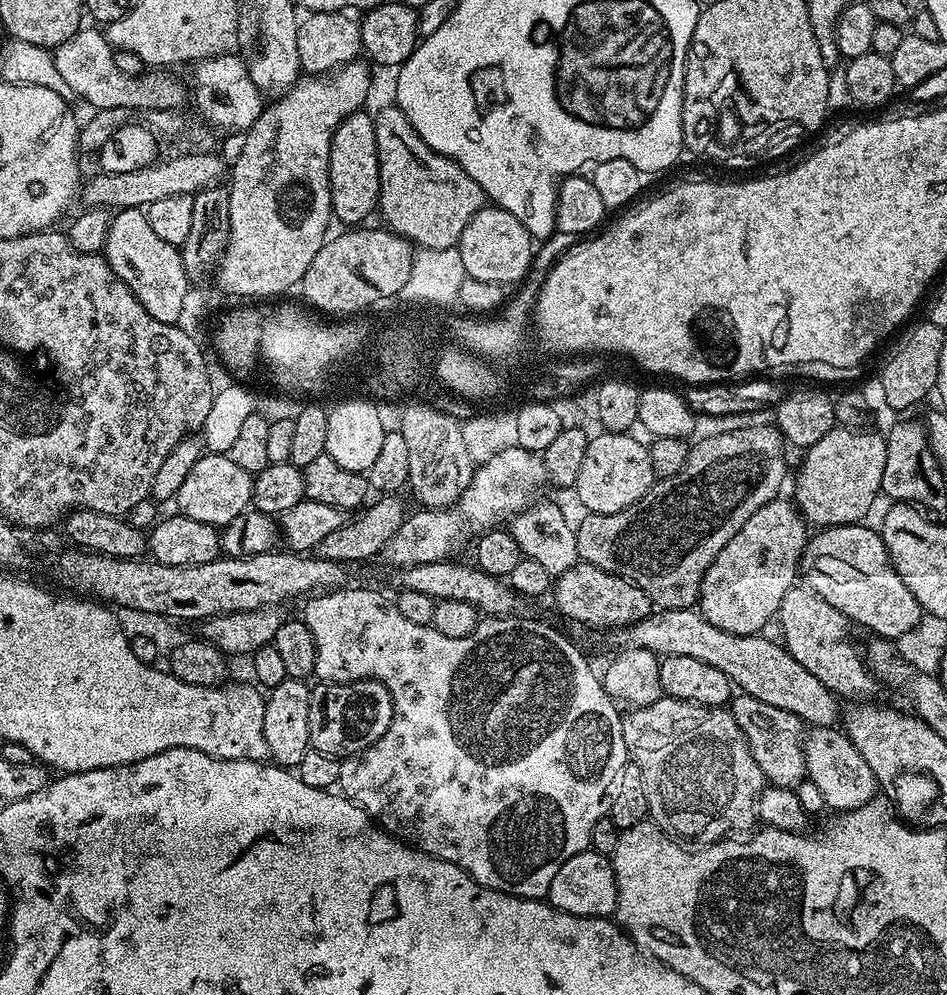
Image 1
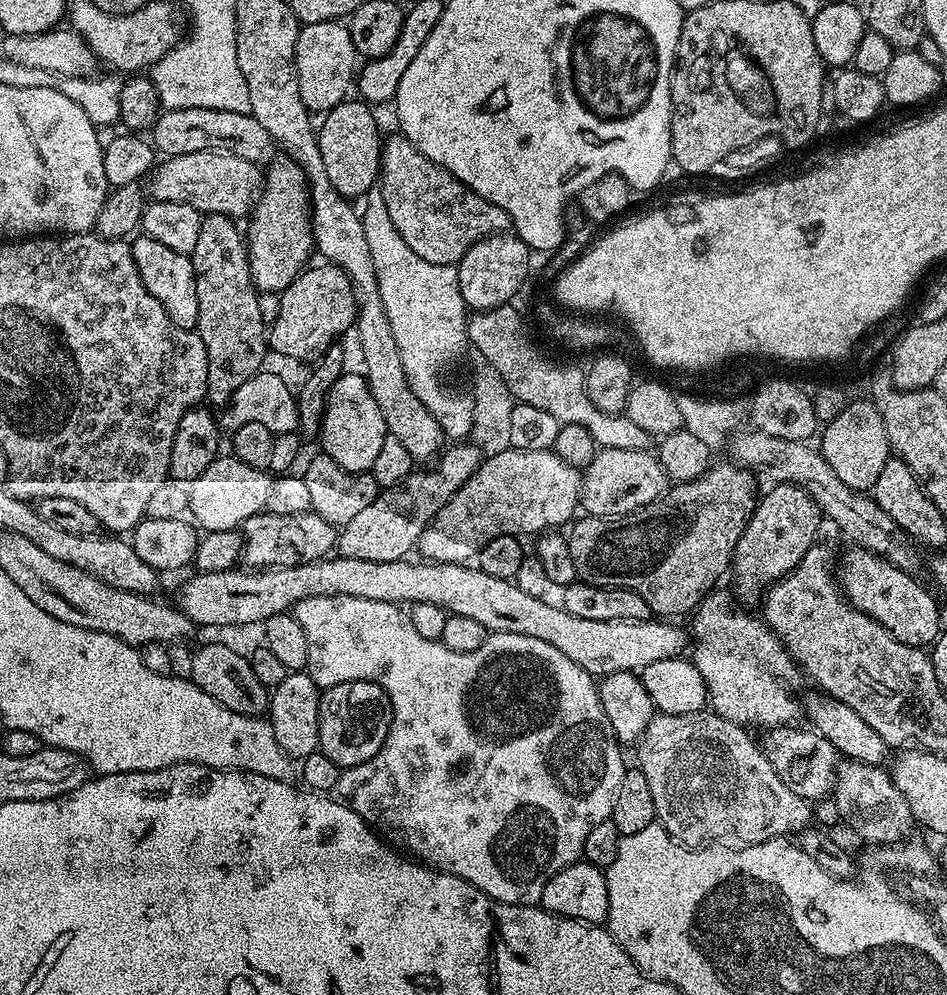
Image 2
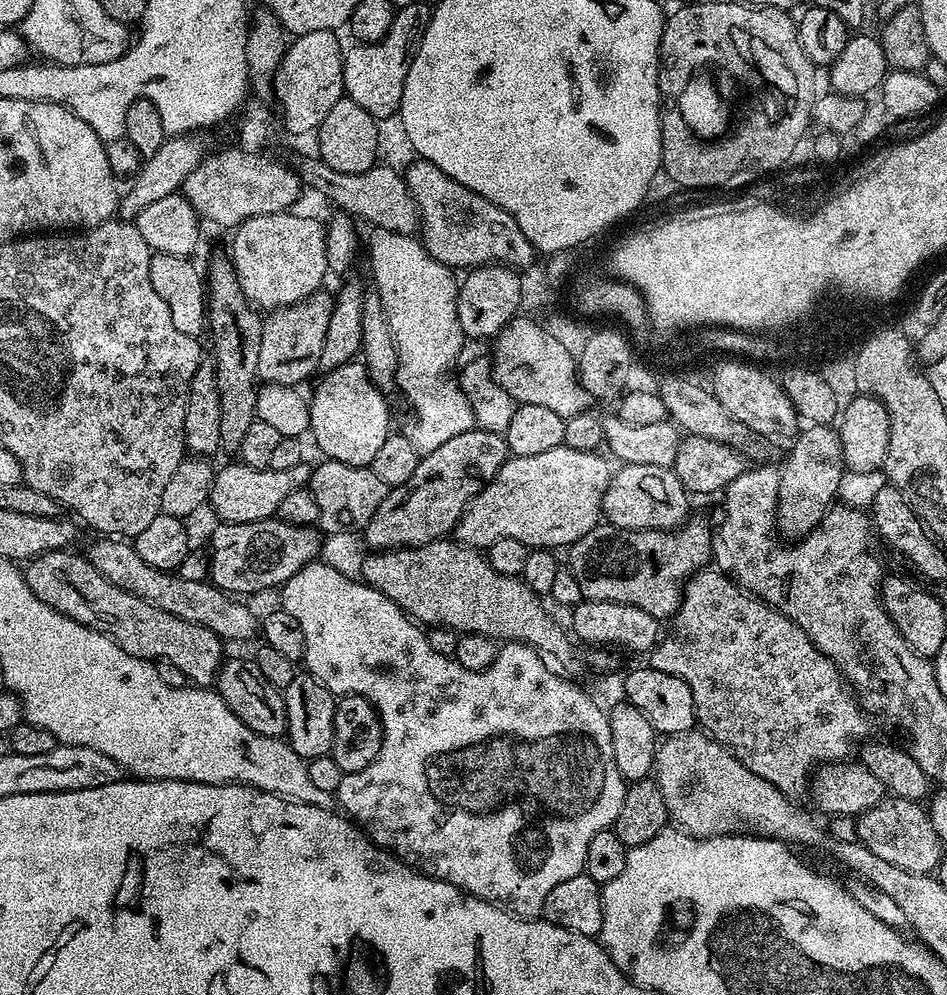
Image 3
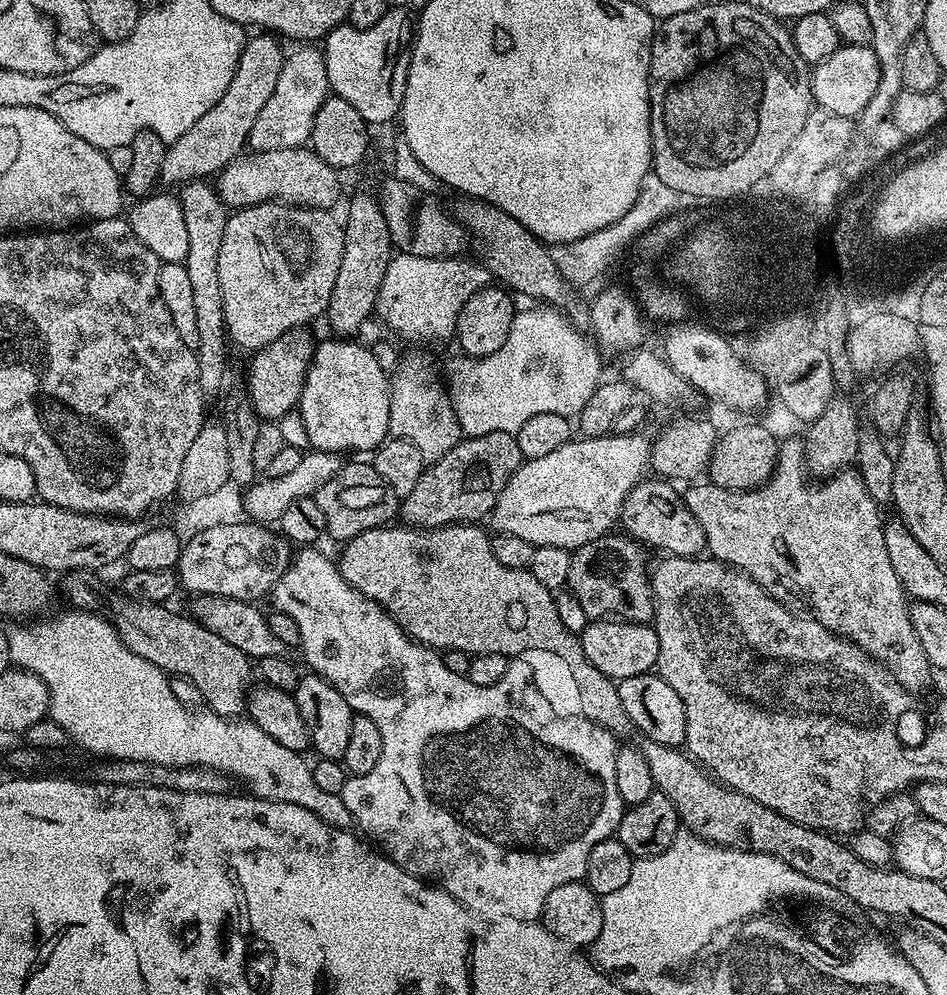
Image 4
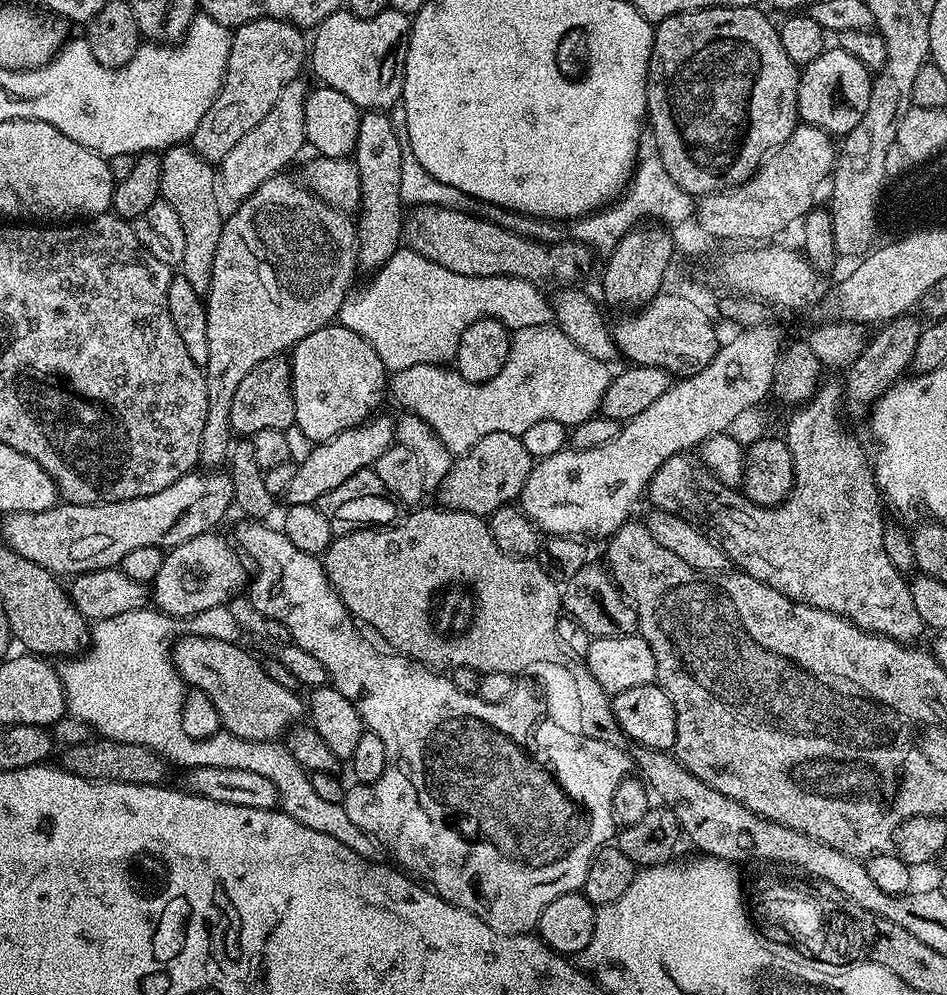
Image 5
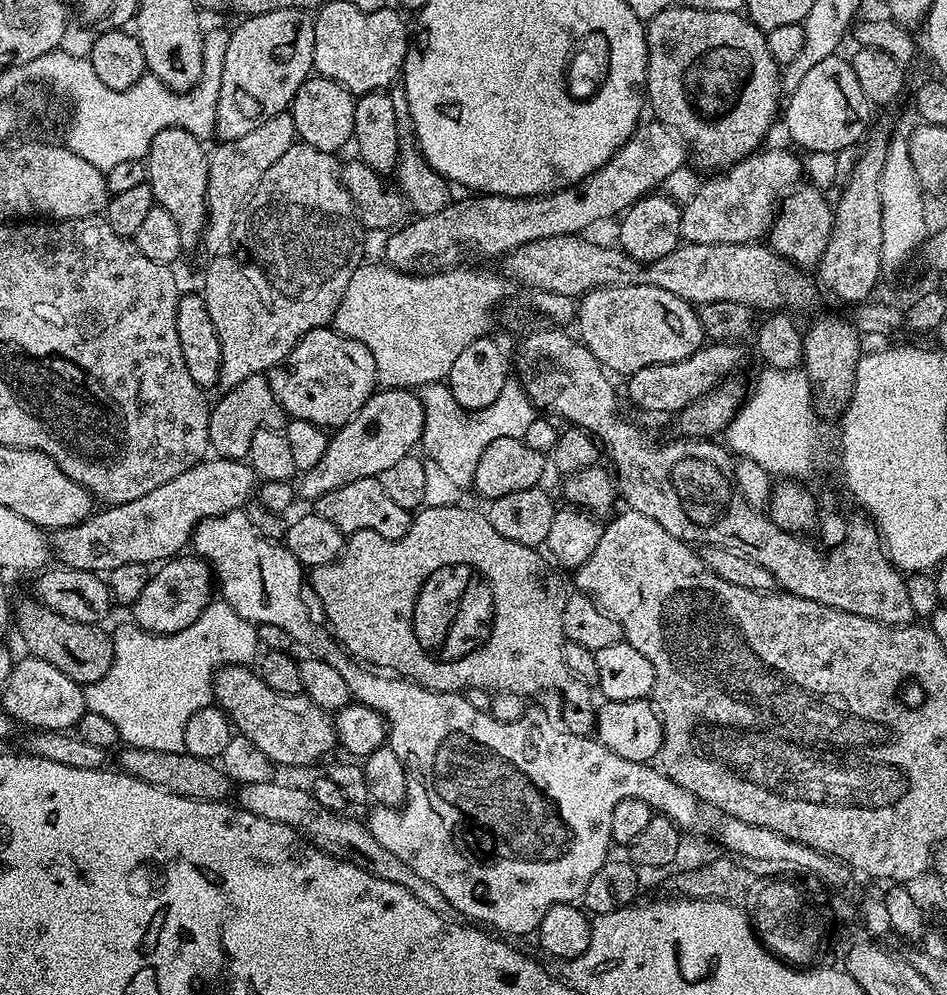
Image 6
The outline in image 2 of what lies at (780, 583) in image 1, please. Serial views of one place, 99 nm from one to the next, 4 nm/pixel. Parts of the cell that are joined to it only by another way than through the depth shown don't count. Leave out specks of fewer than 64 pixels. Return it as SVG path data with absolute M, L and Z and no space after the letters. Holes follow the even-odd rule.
M774 484L767 490L765 496L763 493L757 499L752 517L738 538L732 555L730 580L732 576L735 595L741 601L759 601L777 580L793 572L817 543L816 531L820 528L822 513L814 498L797 484Z

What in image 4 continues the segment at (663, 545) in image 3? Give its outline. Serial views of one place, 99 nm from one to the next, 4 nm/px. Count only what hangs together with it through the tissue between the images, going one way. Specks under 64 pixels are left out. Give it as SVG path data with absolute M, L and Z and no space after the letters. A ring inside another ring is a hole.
M616 535L599 536L594 542L586 542L572 552L567 591L582 602L582 610L586 610L593 620L615 618L632 624L647 624L654 616L649 553L645 545L631 536Z

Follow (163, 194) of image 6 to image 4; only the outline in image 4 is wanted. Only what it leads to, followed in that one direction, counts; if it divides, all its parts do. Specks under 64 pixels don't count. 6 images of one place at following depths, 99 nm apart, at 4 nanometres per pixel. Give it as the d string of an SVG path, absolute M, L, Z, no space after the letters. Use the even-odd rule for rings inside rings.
M207 179L190 180L179 189L182 218L186 218L186 235L190 237L190 250L186 250L184 265L190 274L194 293L194 306L198 321L199 347L194 351L198 362L198 382L205 398L220 392L224 375L228 372L228 347L222 310L222 286L218 283L218 249L222 247L222 234L226 234L229 209L220 199L219 191Z

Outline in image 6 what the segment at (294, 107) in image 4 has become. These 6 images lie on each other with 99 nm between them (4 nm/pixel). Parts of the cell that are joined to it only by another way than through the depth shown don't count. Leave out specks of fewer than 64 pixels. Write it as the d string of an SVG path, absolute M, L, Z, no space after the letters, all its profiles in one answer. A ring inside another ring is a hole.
M281 114L270 118L266 122L262 122L262 126L258 126L258 130L250 130L250 134L242 134L242 138L237 140L226 140L217 143L216 149L211 149L208 157L208 219L206 221L207 239L227 241L232 223L236 220L236 216L244 207L247 199L251 196L252 191L258 186L258 182L262 178L262 174L266 174L266 170L270 170L270 166L274 166L274 162L278 162L278 158L282 158L282 154L286 154L286 150L290 150L290 146L297 143L296 127L292 121L291 115Z

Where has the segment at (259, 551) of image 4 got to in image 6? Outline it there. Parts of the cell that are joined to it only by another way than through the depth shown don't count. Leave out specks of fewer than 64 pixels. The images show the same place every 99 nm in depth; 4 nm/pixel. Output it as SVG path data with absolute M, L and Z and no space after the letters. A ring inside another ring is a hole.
M181 554L163 561L155 571L149 575L136 603L131 605L130 612L136 619L133 620L135 627L158 636L169 636L178 630L186 630L186 626L190 626L190 622L194 622L194 618L198 618L198 614L202 614L204 607L214 599L212 569L208 567L207 560L195 554Z

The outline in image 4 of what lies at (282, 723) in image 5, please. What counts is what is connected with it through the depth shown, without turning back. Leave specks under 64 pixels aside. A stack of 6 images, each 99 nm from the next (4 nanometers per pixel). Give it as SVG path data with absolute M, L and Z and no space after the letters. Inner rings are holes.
M119 599L112 604L110 619L116 626L116 633L120 635L121 642L127 648L134 650L134 654L146 658L146 662L158 666L169 677L181 676L194 682L201 691L203 703L217 716L236 718L241 715L239 712L245 711L246 697L250 691L248 679L254 676L254 668L249 656L242 654L242 650L230 646L230 642L218 638L218 634L210 634L210 630L206 630L206 626L202 626L191 615L179 616L164 604L142 604L138 600Z

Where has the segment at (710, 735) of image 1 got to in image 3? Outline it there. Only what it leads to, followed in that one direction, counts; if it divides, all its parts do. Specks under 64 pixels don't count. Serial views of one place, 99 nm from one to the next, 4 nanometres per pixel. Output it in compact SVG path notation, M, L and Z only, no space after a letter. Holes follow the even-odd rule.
M702 730L667 737L657 747L654 778L665 799L669 819L690 836L753 834L788 844L820 847L829 842L827 831L816 817L801 811L791 797L759 778L727 747Z

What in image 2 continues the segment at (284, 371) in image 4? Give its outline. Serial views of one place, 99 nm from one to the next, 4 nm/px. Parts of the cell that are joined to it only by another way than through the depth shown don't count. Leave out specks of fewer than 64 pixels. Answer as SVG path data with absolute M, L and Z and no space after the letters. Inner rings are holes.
M320 262L317 268L308 266L301 271L300 275L286 286L284 291L279 293L278 300L280 305L276 308L276 317L271 317L270 327L266 332L266 344L280 356L289 356L292 360L308 360L315 362L323 356L329 344L333 343L334 338L340 338L344 331L351 329L355 325L358 315L356 299L350 278L336 264Z

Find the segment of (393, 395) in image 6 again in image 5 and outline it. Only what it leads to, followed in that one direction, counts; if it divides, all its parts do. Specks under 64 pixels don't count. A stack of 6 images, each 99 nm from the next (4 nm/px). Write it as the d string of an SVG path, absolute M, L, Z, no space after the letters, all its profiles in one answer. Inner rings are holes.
M373 415L371 418L358 425L357 428L342 430L334 438L323 442L313 443L309 457L296 464L294 482L290 482L286 493L289 505L316 504L334 486L342 486L346 478L354 478L354 474L371 469L386 450L397 443L395 419L388 416Z

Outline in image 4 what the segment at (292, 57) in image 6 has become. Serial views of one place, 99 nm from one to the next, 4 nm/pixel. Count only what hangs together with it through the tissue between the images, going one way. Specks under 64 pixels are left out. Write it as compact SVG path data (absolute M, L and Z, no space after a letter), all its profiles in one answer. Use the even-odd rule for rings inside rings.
M249 35L245 39L234 78L230 86L226 86L226 94L222 94L222 98L218 98L218 102L210 106L210 110L206 110L206 114L202 114L202 118L186 130L186 134L182 134L182 138L168 145L166 162L162 162L161 185L183 186L190 180L215 177L245 151L254 121L262 106L266 106L266 101L274 94L274 86L278 86L278 74L282 74L286 55L275 35L260 35L264 36Z

